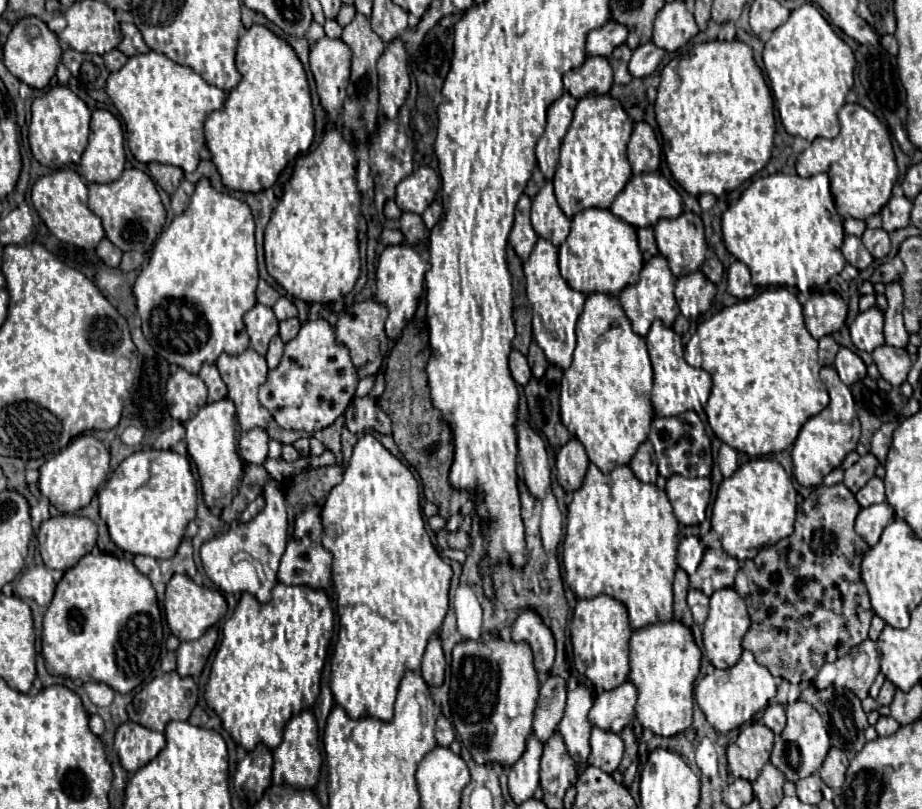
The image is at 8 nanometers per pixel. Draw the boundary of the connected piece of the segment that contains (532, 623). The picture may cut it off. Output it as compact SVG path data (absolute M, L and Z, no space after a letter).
M532 608L520 610L510 626L514 642L528 642L534 650L534 664L540 676L546 676L554 664L554 636Z

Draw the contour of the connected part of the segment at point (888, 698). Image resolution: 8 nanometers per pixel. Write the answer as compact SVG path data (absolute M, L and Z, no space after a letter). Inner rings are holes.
M886 680L886 682L882 684L882 688L880 688L878 698L876 698L878 706L888 706L888 704L892 702L892 698L894 698L894 692L896 692L896 686L894 686L890 680Z

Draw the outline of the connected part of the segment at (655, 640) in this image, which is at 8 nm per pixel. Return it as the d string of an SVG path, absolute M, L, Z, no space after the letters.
M678 620L650 624L632 632L628 680L638 688L636 718L644 728L658 736L674 736L692 726L692 688L700 670L700 656L692 630Z

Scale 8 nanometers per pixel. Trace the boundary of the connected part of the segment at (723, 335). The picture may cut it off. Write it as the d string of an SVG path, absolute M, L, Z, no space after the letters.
M769 287L762 291L762 294L754 296L754 298L748 298L748 300L740 300L724 310L720 310L716 316L712 316L710 320L704 320L696 334L690 338L690 342L686 344L686 350L684 350L684 358L690 366L694 368L704 368L710 376L712 376L712 392L710 392L710 398L706 402L706 416L708 416L708 422L714 430L714 434L726 442L728 446L732 446L734 450L740 450L748 456L764 456L764 454L774 454L774 452L782 452L786 450L788 446L794 444L796 436L798 436L798 430L802 428L802 422L806 422L810 416L822 412L826 406L828 406L828 392L826 388L822 388L822 382L820 382L820 364L818 362L818 340L814 340L810 336L810 332L806 330L804 326L804 316L802 316L802 306L800 302L796 300L796 296L792 292L788 292L786 288L782 287Z

